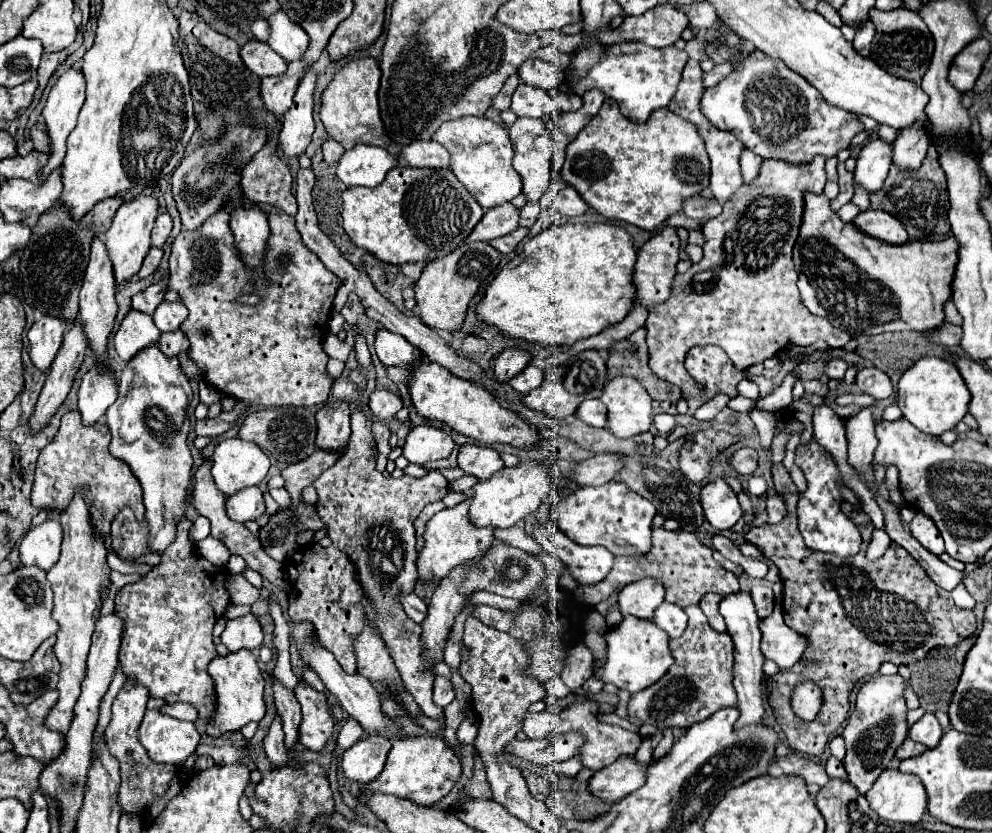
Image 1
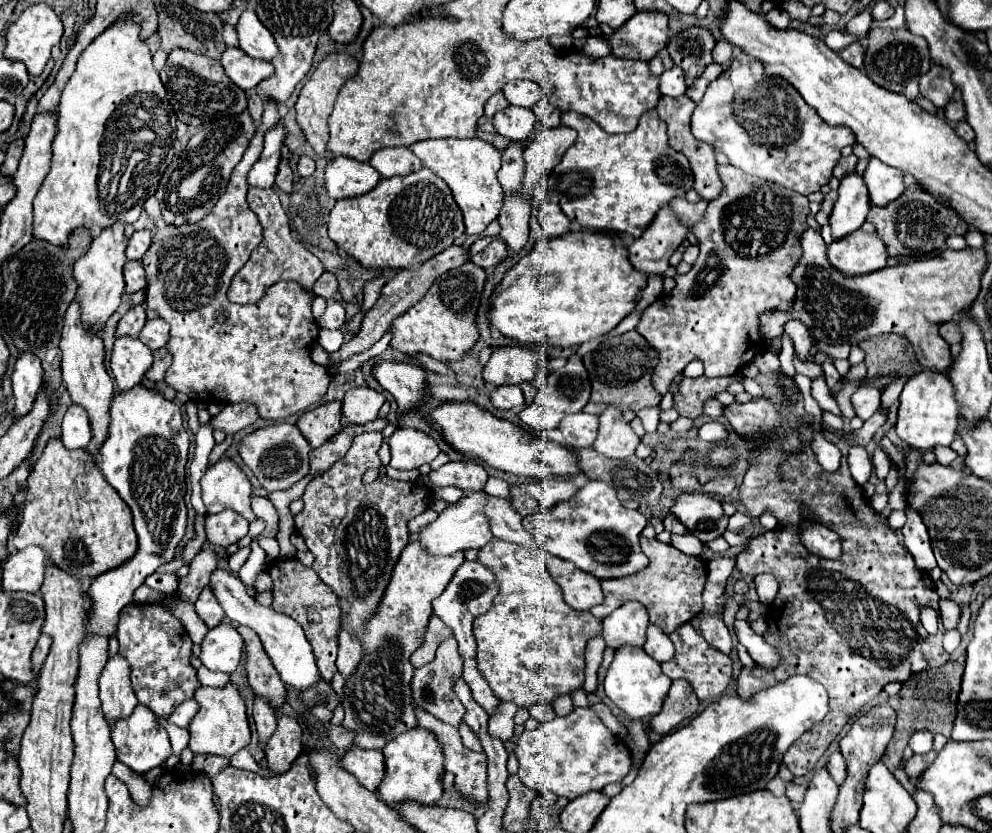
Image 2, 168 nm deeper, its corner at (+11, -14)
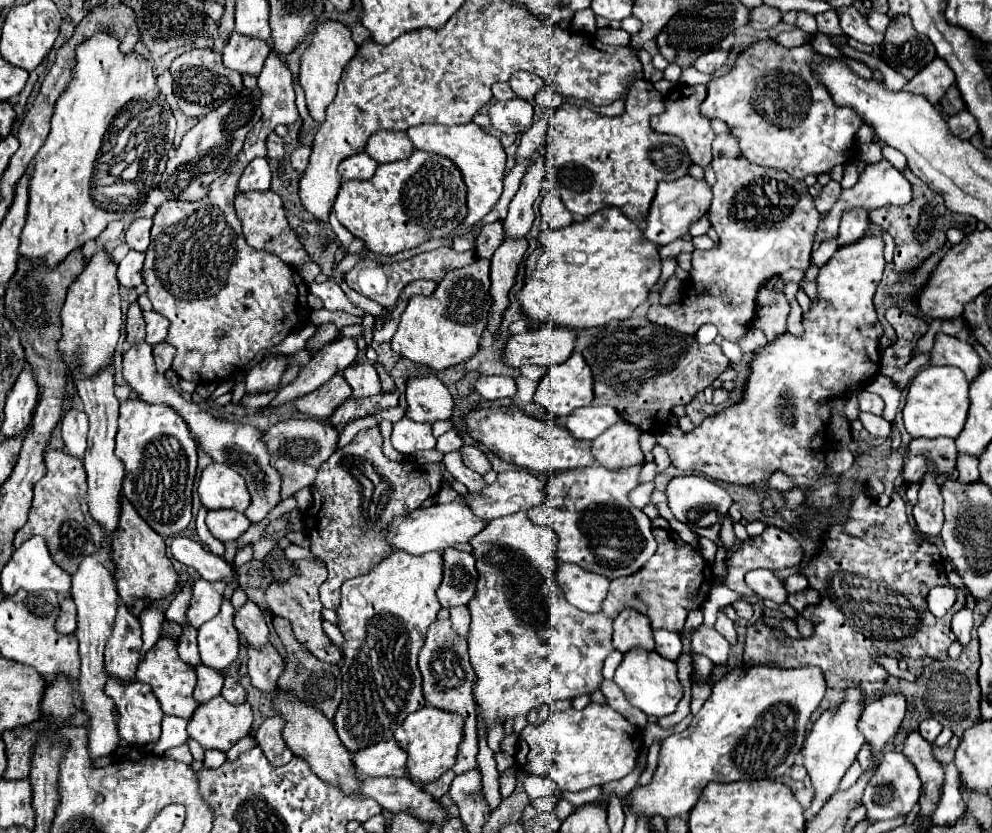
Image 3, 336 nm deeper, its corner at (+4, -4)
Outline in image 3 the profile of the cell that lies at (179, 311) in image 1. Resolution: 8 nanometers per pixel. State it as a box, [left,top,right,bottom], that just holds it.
[143,312,169,346]

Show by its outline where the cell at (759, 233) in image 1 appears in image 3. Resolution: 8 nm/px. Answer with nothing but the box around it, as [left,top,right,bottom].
[647,132,821,342]

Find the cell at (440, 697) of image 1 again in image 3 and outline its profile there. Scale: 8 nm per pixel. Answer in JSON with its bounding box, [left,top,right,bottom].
[419,620,477,774]

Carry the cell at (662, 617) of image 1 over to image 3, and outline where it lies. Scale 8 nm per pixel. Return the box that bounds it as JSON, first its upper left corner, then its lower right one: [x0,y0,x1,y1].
[653,630,683,662]

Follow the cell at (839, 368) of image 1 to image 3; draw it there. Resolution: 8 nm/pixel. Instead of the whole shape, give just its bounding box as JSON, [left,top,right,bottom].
[787,300,803,334]

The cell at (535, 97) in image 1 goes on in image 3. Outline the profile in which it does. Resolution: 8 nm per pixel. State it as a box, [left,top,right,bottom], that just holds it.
[489,98,533,134]

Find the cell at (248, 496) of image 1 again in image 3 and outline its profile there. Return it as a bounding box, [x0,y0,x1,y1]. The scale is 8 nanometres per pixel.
[207,510,249,542]

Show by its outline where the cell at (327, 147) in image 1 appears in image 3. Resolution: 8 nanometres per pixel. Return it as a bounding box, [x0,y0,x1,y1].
[291,146,311,172]

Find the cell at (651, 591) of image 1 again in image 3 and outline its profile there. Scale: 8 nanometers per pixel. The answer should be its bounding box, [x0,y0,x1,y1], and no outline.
[613,608,655,652]

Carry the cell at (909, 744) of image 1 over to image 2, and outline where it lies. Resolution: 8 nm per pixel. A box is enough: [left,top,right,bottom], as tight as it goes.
[904,750,936,780]

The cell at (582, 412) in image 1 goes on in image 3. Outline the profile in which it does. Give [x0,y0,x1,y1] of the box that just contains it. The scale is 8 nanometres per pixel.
[565,406,619,440]

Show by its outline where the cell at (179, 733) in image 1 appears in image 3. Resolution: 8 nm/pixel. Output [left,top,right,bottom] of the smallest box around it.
[105,676,163,746]

